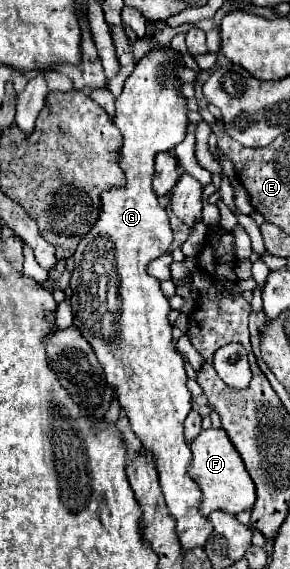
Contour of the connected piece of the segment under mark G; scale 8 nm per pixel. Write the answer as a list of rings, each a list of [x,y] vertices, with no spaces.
[[[159,47],[143,55],[135,71],[127,77],[123,93],[115,101],[115,125],[123,135],[121,147],[121,169],[125,171],[127,185],[123,189],[109,189],[101,195],[103,209],[97,225],[87,233],[87,237],[79,243],[75,251],[75,271],[71,275],[71,309],[73,309],[73,325],[87,337],[93,347],[97,361],[101,363],[107,383],[115,391],[115,399],[121,409],[127,413],[127,419],[141,439],[145,453],[155,461],[159,473],[159,485],[163,489],[169,513],[177,521],[177,535],[181,539],[183,549],[203,547],[207,537],[211,535],[211,521],[199,513],[199,501],[203,501],[203,493],[199,493],[199,485],[195,485],[189,475],[191,467],[191,449],[183,439],[183,423],[191,411],[191,395],[187,389],[187,375],[183,367],[183,357],[173,347],[171,323],[167,319],[171,305],[163,295],[159,281],[147,273],[147,263],[161,257],[169,251],[173,243],[173,233],[169,227],[167,211],[159,203],[151,181],[153,181],[153,157],[161,151],[173,149],[177,143],[185,139],[185,131],[189,125],[187,119],[187,99],[181,93],[183,81],[179,71],[183,69],[181,55],[171,47]]]

